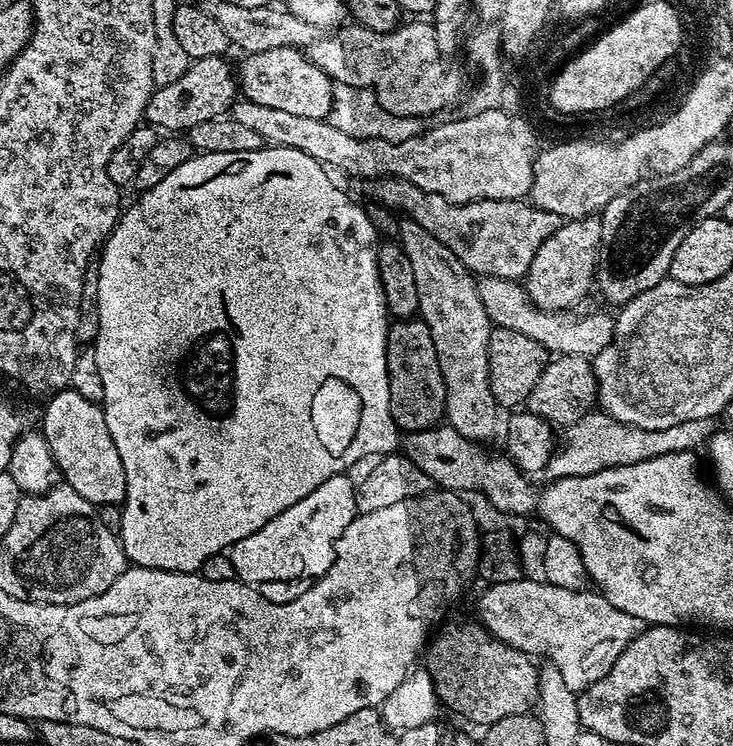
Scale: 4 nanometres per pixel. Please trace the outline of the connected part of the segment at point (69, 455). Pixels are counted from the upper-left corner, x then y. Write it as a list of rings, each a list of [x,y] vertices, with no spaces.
[[[67,387],[53,395],[44,408],[43,443],[54,458],[56,471],[86,502],[97,506],[120,506],[127,495],[126,470],[118,458],[116,440],[110,438],[103,407],[86,402],[82,394]]]

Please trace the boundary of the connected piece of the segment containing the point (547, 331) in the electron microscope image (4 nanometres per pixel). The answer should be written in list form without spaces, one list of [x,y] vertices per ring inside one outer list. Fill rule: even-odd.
[[[485,277],[481,283],[481,296],[487,314],[495,327],[507,332],[520,333],[532,338],[549,353],[558,353],[566,358],[591,359],[603,355],[600,348],[608,328],[616,328],[614,317],[596,315],[592,322],[572,322],[557,313],[543,311],[535,306],[528,295],[527,289],[518,282],[506,281],[494,277]]]

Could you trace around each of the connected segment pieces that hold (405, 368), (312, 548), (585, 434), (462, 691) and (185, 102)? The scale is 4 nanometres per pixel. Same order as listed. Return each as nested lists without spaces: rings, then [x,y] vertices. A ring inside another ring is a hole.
[[[401,321],[391,325],[388,333],[388,377],[392,417],[396,419],[397,429],[424,434],[432,430],[439,420],[445,419],[448,411],[447,384],[432,332],[423,321]]]
[[[342,475],[328,481],[314,494],[310,494],[278,518],[274,518],[250,538],[233,544],[230,549],[230,559],[236,571],[236,579],[242,584],[261,586],[260,584],[292,584],[295,580],[316,582],[321,576],[329,575],[338,559],[338,545],[343,541],[348,527],[356,523],[358,515],[358,488],[348,479],[347,475]]]
[[[589,414],[571,425],[572,437],[554,460],[557,477],[587,478],[595,476],[597,472],[607,472],[609,468],[622,468],[634,462],[658,458],[667,452],[692,450],[697,447],[695,444],[703,445],[713,433],[713,425],[706,420],[695,420],[666,430],[647,432],[641,428],[630,428],[626,424],[620,424],[611,417],[596,415]]]
[[[473,622],[473,624],[460,624],[457,628],[452,628],[449,630],[445,636],[437,635],[436,640],[436,657],[432,660],[432,668],[430,667],[430,675],[436,685],[436,695],[438,697],[439,703],[444,704],[452,712],[457,712],[460,716],[465,716],[472,724],[500,724],[503,720],[512,720],[515,716],[524,716],[527,714],[531,708],[535,709],[537,707],[539,696],[539,680],[540,674],[535,664],[529,657],[525,656],[524,653],[519,652],[516,648],[510,648],[508,645],[501,643],[500,640],[492,639],[492,636],[484,629],[483,624],[479,622]]]
[[[219,56],[197,60],[183,76],[157,87],[148,100],[147,123],[160,130],[165,128],[168,134],[188,134],[206,122],[221,119],[238,100],[238,80],[228,62]]]

